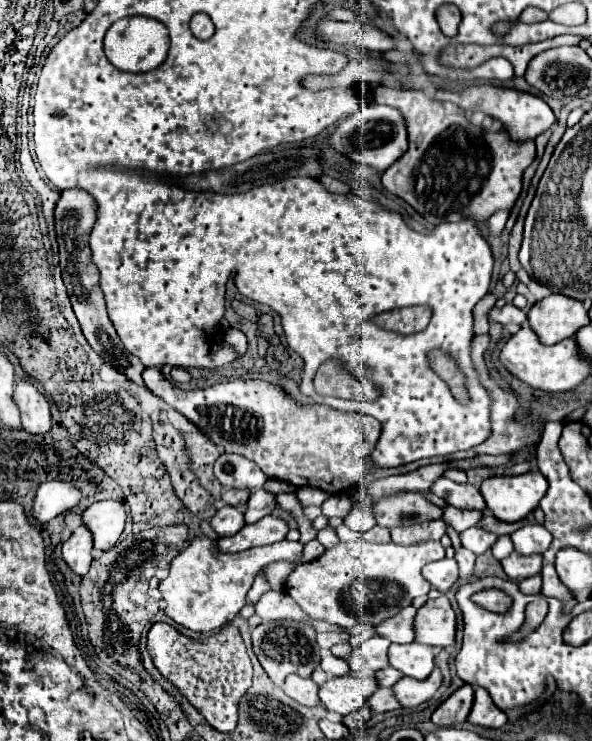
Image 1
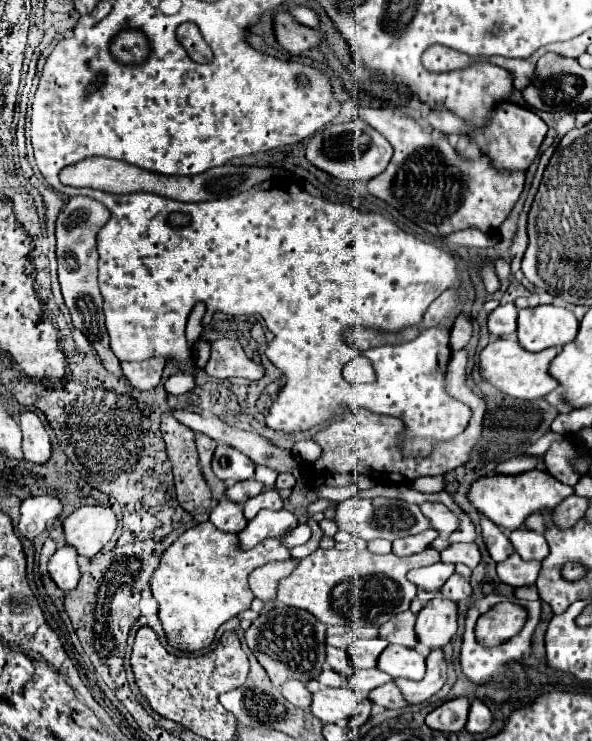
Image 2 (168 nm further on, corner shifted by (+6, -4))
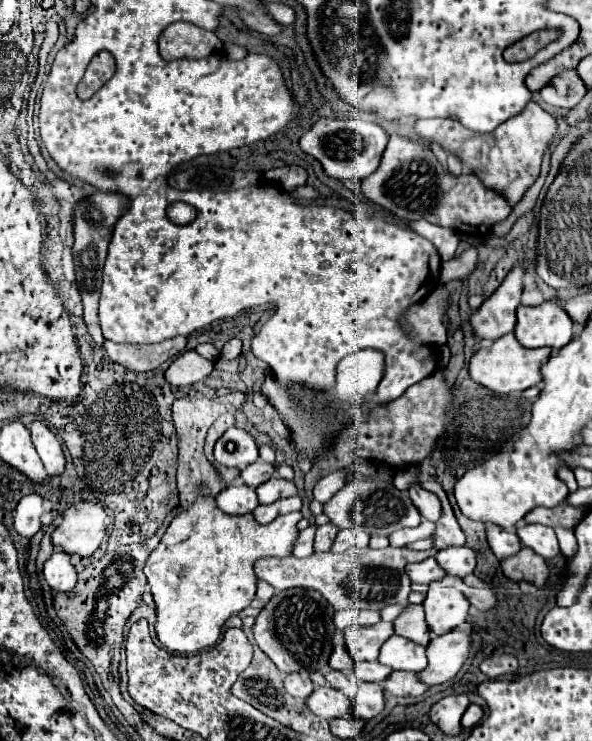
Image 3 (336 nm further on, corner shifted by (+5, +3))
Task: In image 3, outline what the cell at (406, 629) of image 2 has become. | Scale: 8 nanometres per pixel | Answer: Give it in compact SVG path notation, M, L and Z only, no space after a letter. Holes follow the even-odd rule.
M407 605L403 609L403 613L393 621L393 627L395 627L395 633L405 637L405 639L411 639L419 645L427 645L429 639L431 639L431 631L425 623L425 615L423 615L423 607L421 605Z

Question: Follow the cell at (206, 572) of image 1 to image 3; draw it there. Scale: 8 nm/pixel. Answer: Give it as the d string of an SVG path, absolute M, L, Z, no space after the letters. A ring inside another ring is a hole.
M199 497L187 511L181 511L167 527L157 549L151 551L143 569L153 593L153 601L157 605L157 639L173 653L197 653L213 647L221 635L223 623L231 615L249 607L255 597L255 561L261 557L293 555L293 547L299 535L297 523L301 517L303 515L297 511L277 517L269 525L257 525L257 521L253 521L253 515L229 517L227 513L221 513L221 509L217 509L215 505L215 499L211 497Z

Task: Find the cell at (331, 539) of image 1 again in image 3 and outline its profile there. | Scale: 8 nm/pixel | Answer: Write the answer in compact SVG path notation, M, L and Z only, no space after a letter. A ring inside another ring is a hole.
M331 523L321 525L317 529L317 535L315 535L315 551L329 551L337 533L339 533L337 525L331 525Z

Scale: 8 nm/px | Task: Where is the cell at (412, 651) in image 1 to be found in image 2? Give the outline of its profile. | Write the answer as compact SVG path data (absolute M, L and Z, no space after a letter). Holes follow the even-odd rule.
M394 644L384 648L384 652L380 654L378 668L390 674L392 678L410 678L410 680L420 680L424 678L426 672L422 654L418 654L412 648L394 646Z

